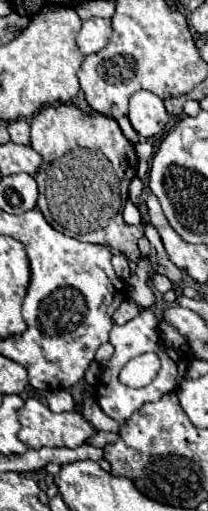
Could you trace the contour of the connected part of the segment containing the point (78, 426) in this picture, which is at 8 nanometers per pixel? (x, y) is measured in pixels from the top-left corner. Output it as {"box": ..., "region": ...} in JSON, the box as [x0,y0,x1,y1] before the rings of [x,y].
{"box":[19,399,97,449],"region":[[[37,399],[25,401],[25,405],[19,409],[19,423],[21,423],[19,439],[23,443],[27,443],[31,449],[41,449],[41,447],[71,447],[71,449],[75,449],[75,447],[81,447],[83,443],[87,443],[97,433],[97,429],[79,411],[53,413],[47,405],[43,405]]]}

